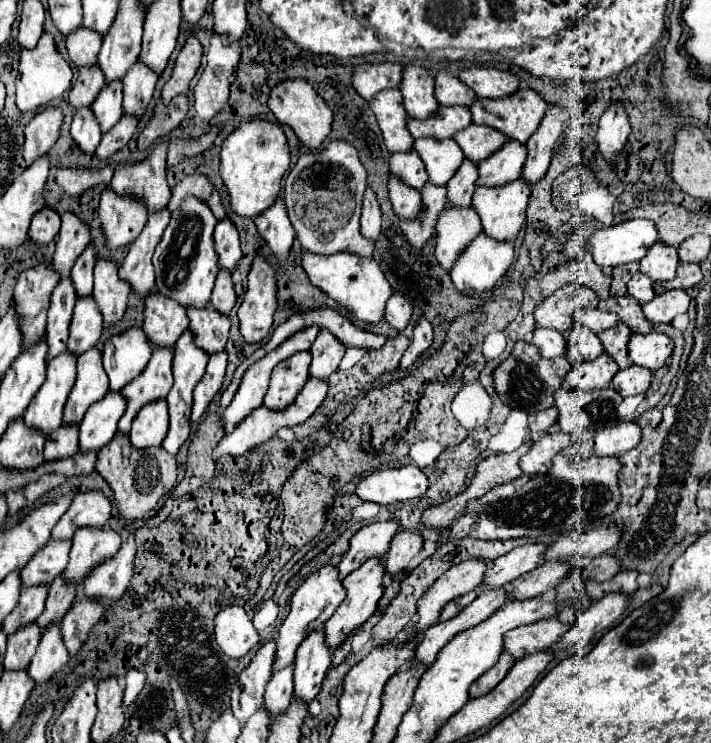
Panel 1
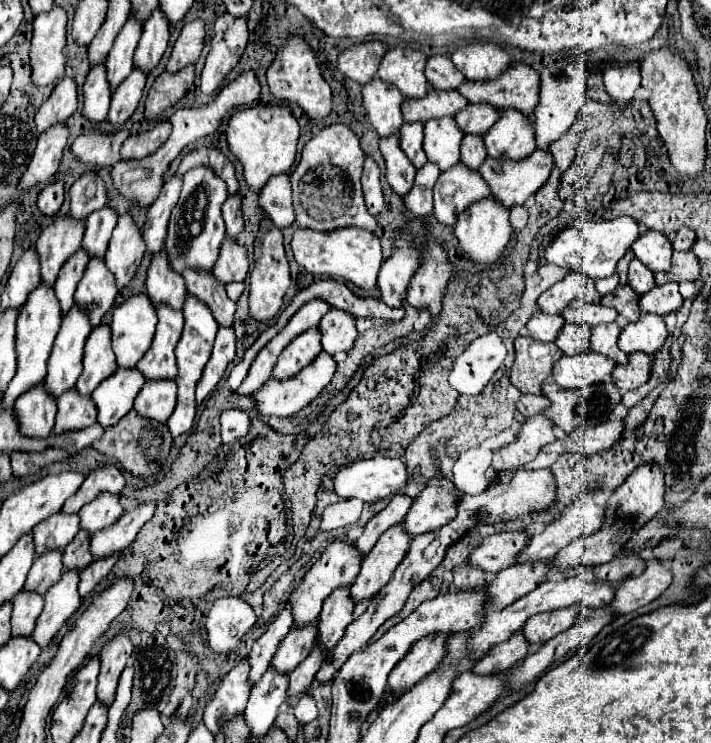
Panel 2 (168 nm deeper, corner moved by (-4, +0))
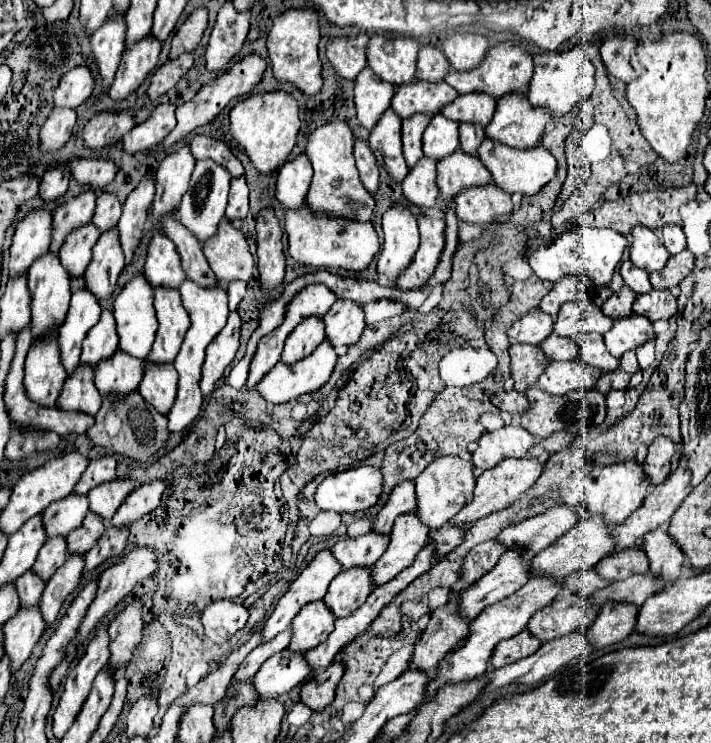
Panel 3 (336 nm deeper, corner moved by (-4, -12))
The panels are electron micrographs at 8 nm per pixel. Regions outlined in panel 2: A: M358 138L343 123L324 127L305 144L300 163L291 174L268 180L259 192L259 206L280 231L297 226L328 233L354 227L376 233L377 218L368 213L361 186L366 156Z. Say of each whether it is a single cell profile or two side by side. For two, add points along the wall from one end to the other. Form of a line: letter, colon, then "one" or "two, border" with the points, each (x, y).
A: two, border (290, 174), (289, 182), (294, 212), (294, 225)

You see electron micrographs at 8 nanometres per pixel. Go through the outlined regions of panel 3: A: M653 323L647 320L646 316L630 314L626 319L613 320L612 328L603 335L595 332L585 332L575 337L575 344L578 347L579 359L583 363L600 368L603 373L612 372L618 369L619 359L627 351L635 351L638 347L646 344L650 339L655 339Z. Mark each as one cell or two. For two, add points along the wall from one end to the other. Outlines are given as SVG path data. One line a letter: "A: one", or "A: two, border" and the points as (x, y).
A: two, border (603, 335), (602, 339), (605, 348), (618, 359)

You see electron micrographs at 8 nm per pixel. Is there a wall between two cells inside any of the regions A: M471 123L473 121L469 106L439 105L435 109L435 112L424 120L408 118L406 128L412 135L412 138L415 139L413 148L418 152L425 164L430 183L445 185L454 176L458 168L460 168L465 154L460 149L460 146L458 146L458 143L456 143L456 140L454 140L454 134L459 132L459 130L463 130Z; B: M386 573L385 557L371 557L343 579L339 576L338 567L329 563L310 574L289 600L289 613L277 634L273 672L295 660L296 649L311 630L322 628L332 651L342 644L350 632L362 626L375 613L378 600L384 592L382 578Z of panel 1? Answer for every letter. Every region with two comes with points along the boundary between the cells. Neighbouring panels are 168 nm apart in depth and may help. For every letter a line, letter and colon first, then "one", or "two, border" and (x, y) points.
A: two, border (453, 137), (436, 139), (434, 137), (422, 136), (415, 139)
B: two, border (343, 579), (342, 585), (346, 593), (322, 628)

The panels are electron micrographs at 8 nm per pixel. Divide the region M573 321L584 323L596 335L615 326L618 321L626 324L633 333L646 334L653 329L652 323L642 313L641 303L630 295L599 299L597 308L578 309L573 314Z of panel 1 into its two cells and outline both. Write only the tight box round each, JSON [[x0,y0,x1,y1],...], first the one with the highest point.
[[597,295,653,334],[573,307,619,335]]

